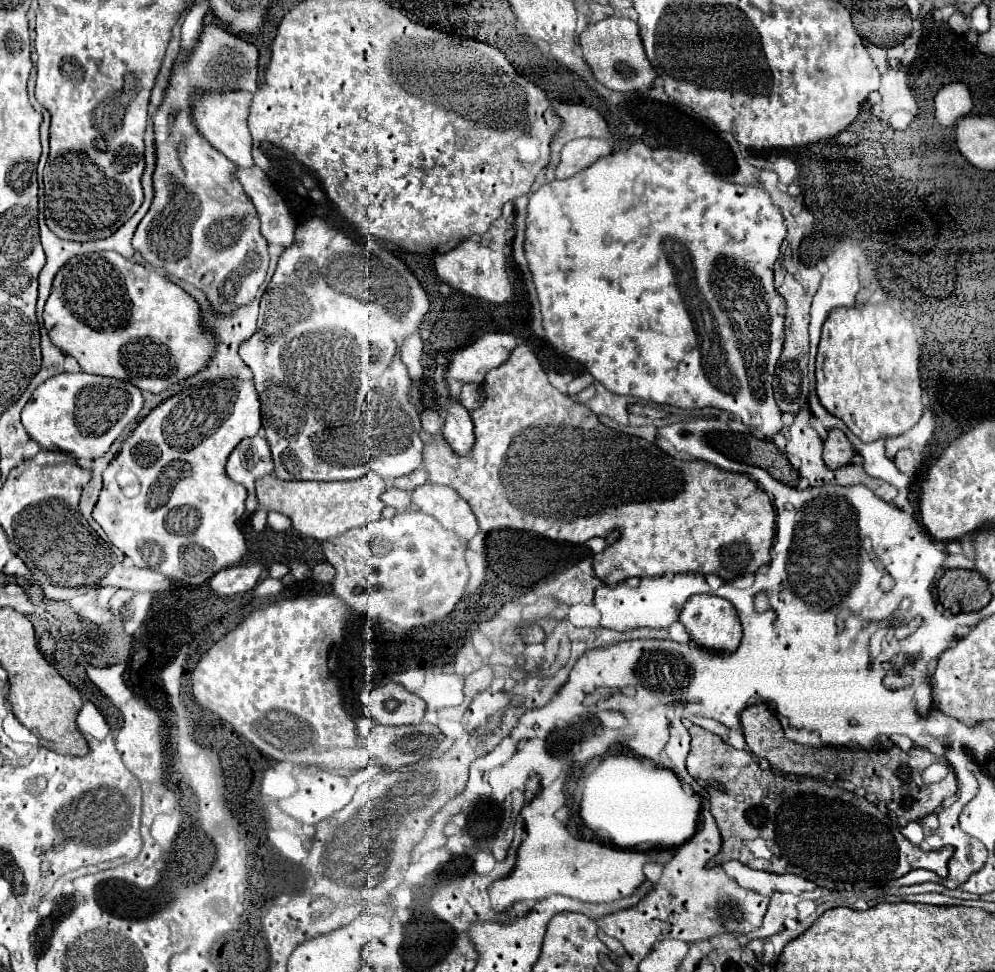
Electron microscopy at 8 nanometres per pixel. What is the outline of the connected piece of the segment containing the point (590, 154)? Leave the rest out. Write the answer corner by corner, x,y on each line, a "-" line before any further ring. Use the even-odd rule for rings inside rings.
575,139
569,141
561,153
561,163
557,167
557,177
571,177
577,171
589,167
599,157
609,155
611,143
605,139

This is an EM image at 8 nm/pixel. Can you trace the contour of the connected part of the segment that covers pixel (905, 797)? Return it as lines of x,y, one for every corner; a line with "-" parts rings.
751,705
741,713
741,725
743,735
749,751
761,759
767,759
771,767
777,767
785,773
793,773
799,765
799,775
815,775
823,777
825,781
849,781
855,785
855,789
865,789
867,795
873,795
877,801
885,801
887,809
897,815
897,821
901,827
905,827
911,821
917,821
919,817
925,817
929,813
935,813
941,805
941,801
949,795
957,793
957,779
951,771
943,781
925,785
921,779
921,771
929,767
931,763
939,761
931,751
913,747
909,753
903,753
899,747
891,747
889,751
865,751
865,749
837,749
837,747
807,747
797,745
793,741
787,741
783,735
783,729
771,713
767,705

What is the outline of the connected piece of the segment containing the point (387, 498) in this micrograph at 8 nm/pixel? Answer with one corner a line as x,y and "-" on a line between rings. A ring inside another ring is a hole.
387,489
383,493
383,503
393,505
395,509
405,509
411,503
411,497
407,497
407,493
403,495
403,491
399,491
399,489

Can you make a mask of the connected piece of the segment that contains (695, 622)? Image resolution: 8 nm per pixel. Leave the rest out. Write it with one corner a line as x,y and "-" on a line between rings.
693,595
683,605
679,621
685,625
693,643
699,647
709,647
717,651
735,651
739,647
739,641
743,639
743,627
735,607
727,599
715,595

